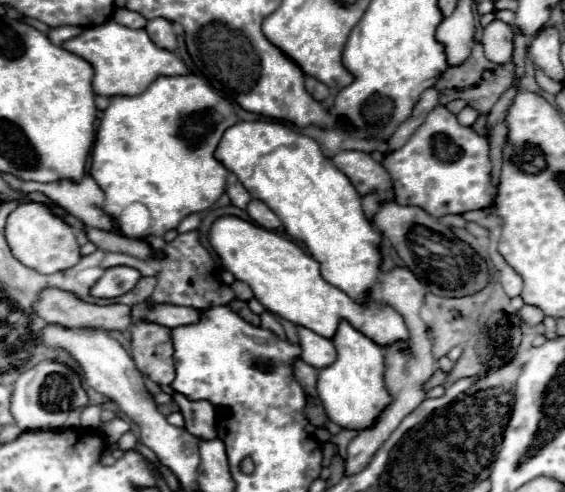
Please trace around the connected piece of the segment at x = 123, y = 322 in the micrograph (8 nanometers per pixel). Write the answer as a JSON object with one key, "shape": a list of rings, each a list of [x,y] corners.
{"shape":[[[45,288],[39,298],[33,302],[33,312],[43,318],[49,324],[63,324],[63,326],[93,326],[93,328],[103,328],[103,330],[125,330],[129,328],[129,306],[125,304],[89,304],[77,298],[73,292],[61,290],[61,288]]]}

